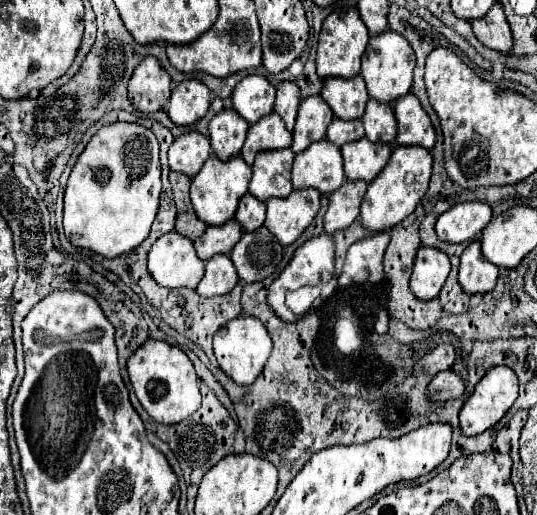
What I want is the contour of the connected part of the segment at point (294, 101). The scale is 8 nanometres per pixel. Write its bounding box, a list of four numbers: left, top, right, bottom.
[274,82,300,132]

